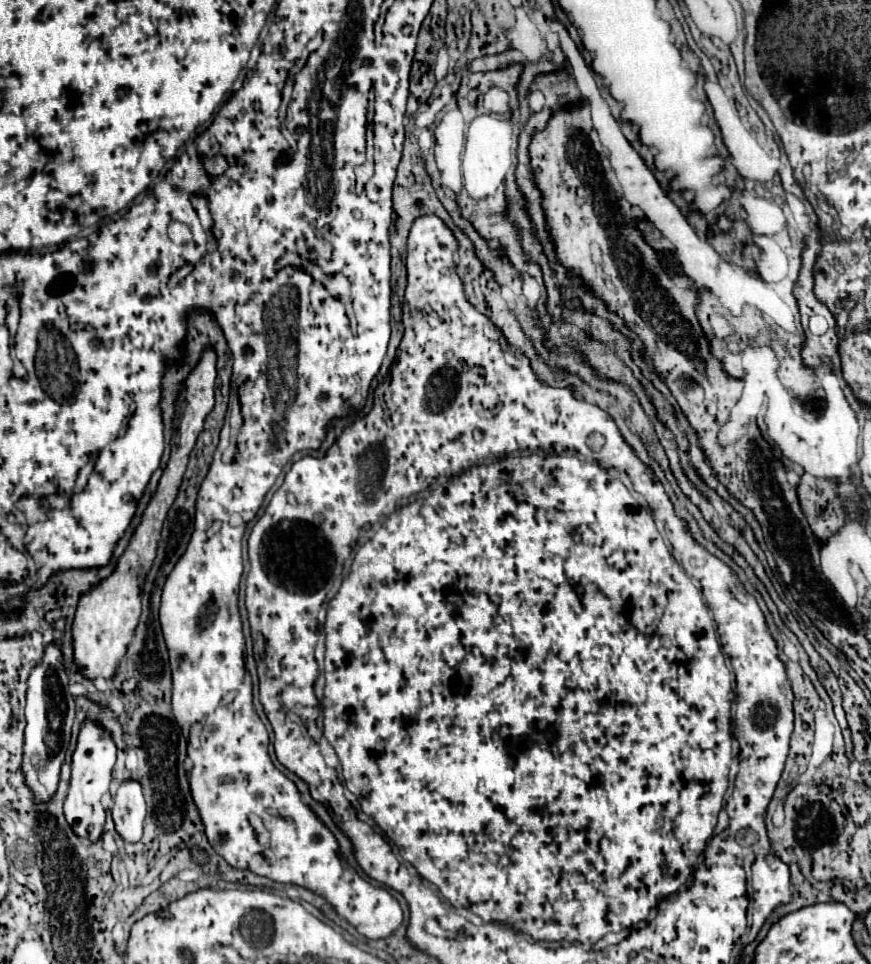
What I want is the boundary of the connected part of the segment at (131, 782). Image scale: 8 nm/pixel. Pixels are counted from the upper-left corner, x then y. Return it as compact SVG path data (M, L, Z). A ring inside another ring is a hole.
M127 779L119 785L113 797L113 821L117 833L125 841L139 841L143 835L143 821L147 815L147 805L143 797L143 787L135 779Z

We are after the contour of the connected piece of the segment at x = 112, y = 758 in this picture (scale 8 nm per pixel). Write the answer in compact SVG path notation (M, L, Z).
M85 719L79 731L77 749L73 753L71 785L65 799L65 819L79 837L87 837L91 841L97 841L101 837L105 825L105 807L101 805L101 799L109 793L111 771L115 761L117 761L117 747L113 743L111 733L99 721Z

